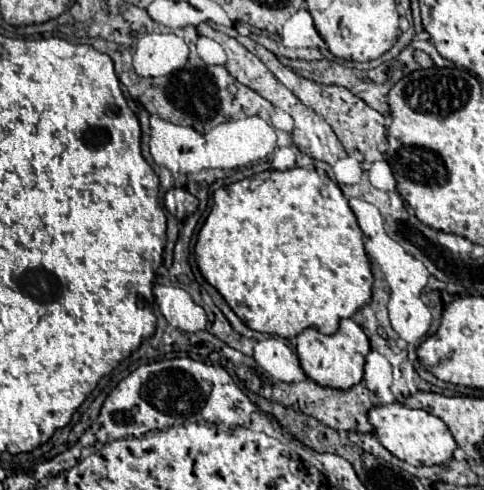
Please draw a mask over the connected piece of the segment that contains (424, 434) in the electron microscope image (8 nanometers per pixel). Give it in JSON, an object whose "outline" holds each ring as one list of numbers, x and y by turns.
{"outline":[[391,402,383,406,373,406,369,410,369,422,375,428,375,434,379,436,381,444,397,458,413,464,413,466,435,466,443,464,453,456,455,450,455,438,451,436,447,424,425,412,425,410,415,410,409,408,401,402]]}

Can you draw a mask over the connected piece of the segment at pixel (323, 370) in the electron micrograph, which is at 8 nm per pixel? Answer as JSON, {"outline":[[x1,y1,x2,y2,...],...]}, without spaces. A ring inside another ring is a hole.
{"outline":[[343,318,339,324,339,330,331,336,321,334,315,328,307,328,297,336,297,346,295,346,301,368,307,374,309,380,319,384,321,388,335,388,335,390,349,390,355,384,363,380,363,366,365,358,371,352,369,338,365,336,363,328,353,322,351,318]]}

